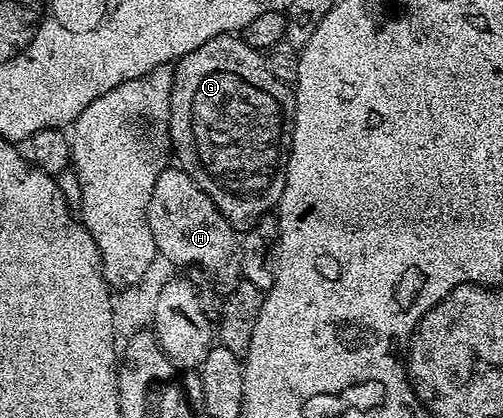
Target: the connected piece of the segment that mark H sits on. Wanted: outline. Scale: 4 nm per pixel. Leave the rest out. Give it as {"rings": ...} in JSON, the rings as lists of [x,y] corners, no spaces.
{"rings":[[[177,166],[163,167],[159,171],[146,217],[159,257],[170,264],[186,264],[202,268],[219,292],[230,292],[242,281],[242,241],[239,233],[227,222],[224,214],[200,186]]]}

